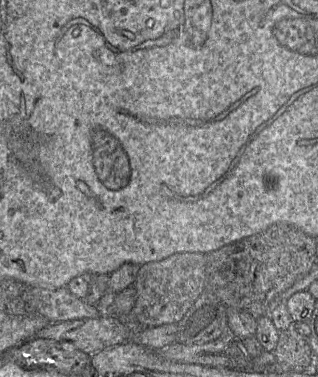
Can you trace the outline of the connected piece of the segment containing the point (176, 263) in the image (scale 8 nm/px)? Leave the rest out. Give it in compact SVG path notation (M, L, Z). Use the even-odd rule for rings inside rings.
M176 253L157 262L140 266L134 287L137 298L130 320L141 328L178 323L205 291L206 254Z

